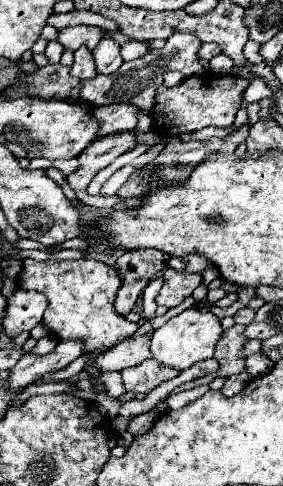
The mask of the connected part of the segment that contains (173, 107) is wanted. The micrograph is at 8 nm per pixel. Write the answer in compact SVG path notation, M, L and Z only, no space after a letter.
M212 72L190 76L182 84L174 88L162 86L156 96L156 104L152 110L154 118L154 130L160 136L180 136L186 132L194 132L200 128L216 126L216 128L228 128L234 124L234 116L240 108L242 92L248 88L248 82L236 76L216 76Z

